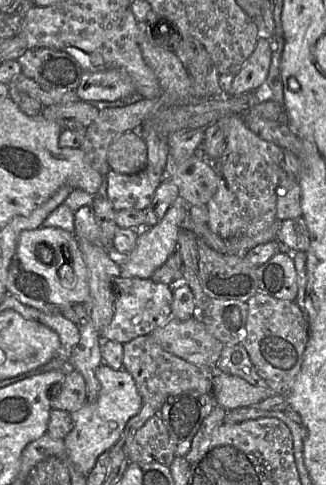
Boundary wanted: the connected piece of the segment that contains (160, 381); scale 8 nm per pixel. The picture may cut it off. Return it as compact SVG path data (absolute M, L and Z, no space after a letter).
M151 334L136 337L123 344L123 368L134 378L142 400L160 408L169 396L182 392L197 391L212 394L213 371L216 369L186 362L165 351Z

